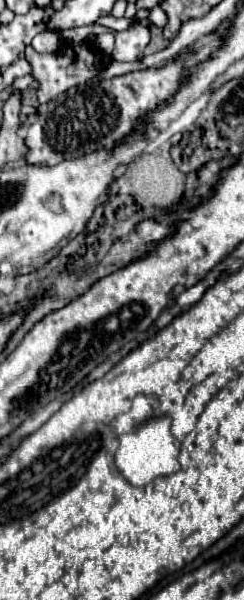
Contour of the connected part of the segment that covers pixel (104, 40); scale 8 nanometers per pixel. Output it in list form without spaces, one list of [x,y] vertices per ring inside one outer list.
[[[104,32],[104,34],[96,36],[96,46],[98,46],[98,50],[102,50],[102,54],[110,56],[114,50],[114,40],[116,40],[114,32]]]

